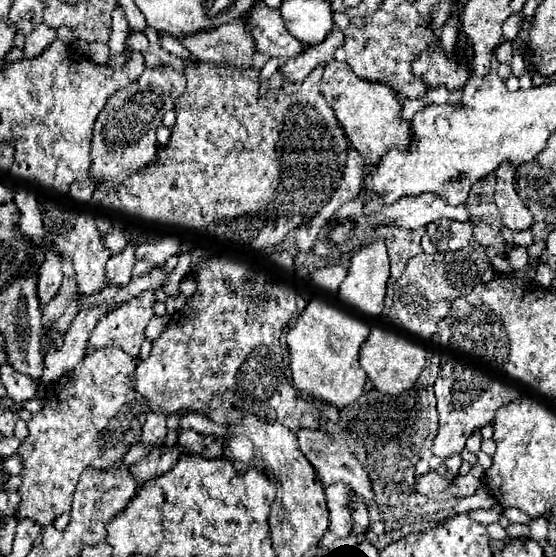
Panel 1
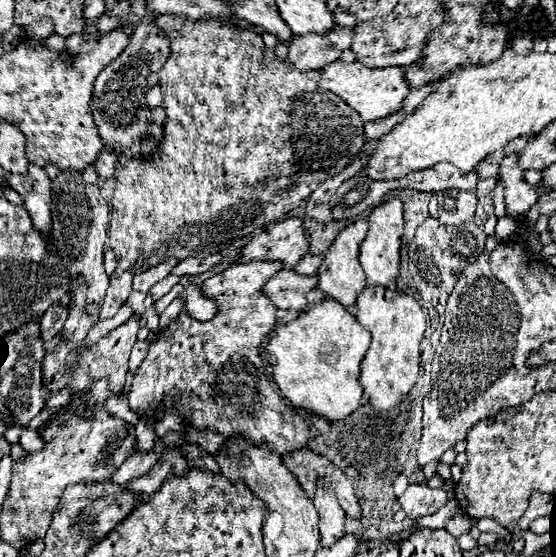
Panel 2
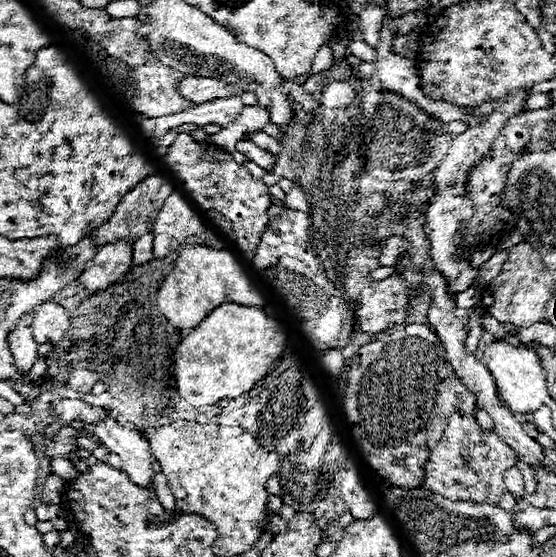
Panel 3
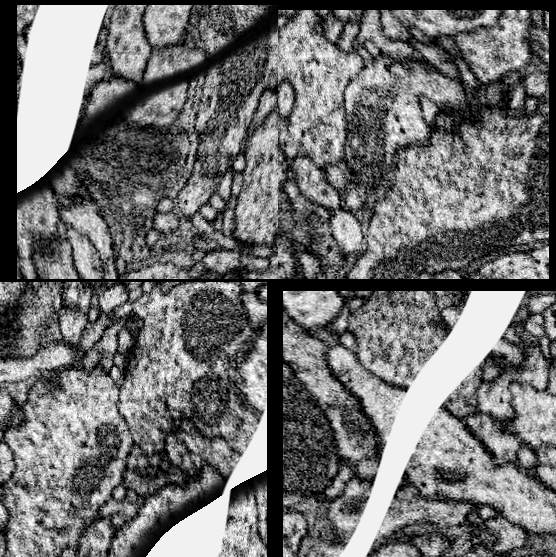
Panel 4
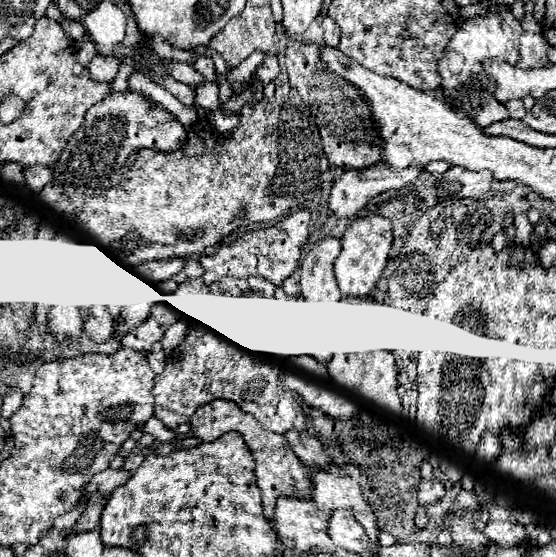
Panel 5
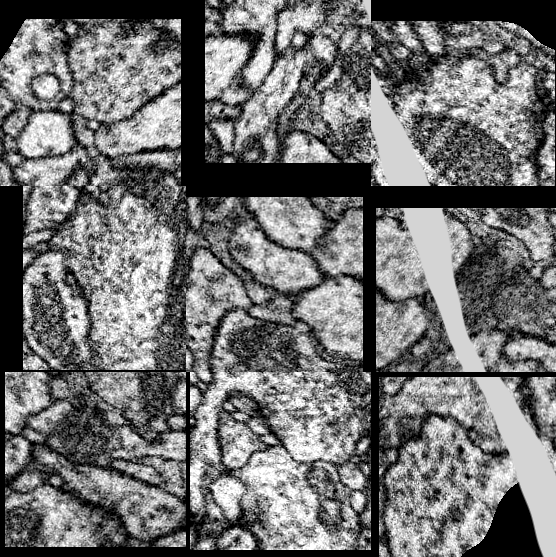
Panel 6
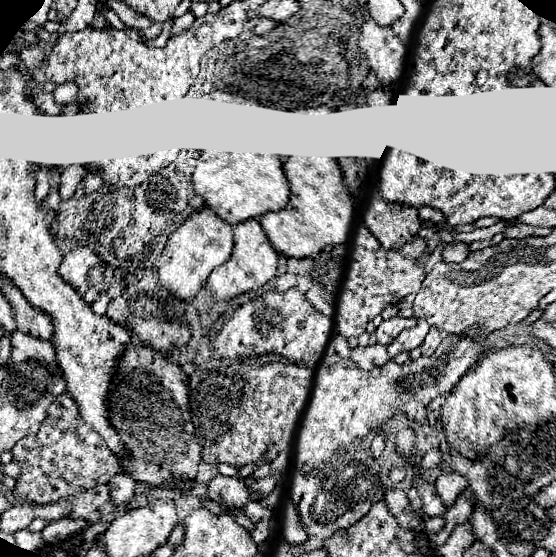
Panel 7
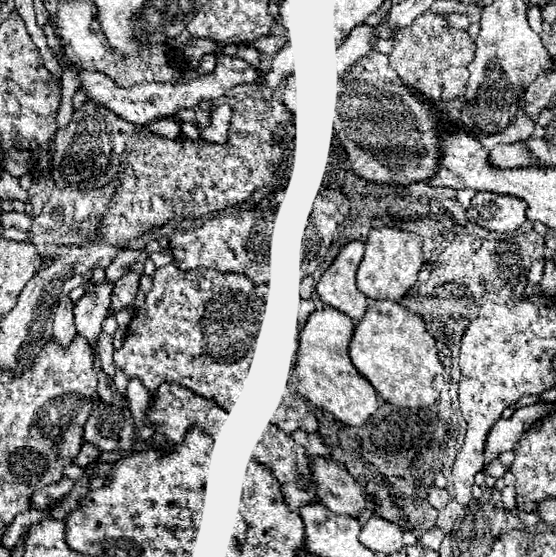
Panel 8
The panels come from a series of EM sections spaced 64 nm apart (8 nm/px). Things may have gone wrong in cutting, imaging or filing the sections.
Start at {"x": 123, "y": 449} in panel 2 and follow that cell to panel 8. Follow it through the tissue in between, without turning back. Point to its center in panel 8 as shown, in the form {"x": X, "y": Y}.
{"x": 35, "y": 418}

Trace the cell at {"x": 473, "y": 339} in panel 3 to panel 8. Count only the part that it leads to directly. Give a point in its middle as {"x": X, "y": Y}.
{"x": 266, "y": 45}

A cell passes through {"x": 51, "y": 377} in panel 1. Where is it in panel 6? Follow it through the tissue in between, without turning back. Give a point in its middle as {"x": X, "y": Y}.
{"x": 228, "y": 488}

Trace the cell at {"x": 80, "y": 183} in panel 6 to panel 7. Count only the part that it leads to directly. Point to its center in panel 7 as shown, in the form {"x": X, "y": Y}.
{"x": 232, "y": 491}

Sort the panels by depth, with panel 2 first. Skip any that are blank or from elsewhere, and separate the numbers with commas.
2, 1, 6, 4, 5, 7, 8, 3

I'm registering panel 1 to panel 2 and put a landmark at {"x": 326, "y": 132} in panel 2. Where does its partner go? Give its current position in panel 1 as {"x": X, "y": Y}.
{"x": 314, "y": 153}

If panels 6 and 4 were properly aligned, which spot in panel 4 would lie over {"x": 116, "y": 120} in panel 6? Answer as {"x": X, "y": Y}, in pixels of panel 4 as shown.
{"x": 359, "y": 360}

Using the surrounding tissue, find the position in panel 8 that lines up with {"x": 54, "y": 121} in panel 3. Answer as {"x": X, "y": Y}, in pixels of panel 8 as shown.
{"x": 140, "y": 532}

